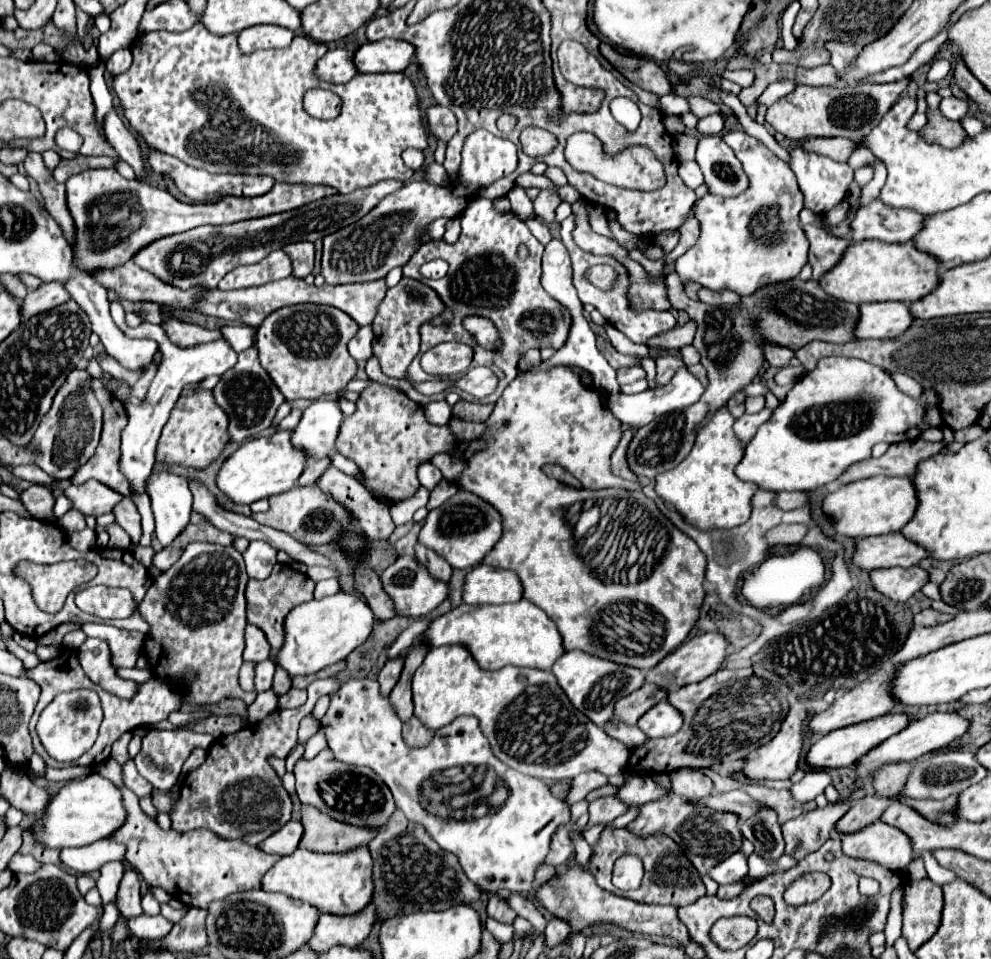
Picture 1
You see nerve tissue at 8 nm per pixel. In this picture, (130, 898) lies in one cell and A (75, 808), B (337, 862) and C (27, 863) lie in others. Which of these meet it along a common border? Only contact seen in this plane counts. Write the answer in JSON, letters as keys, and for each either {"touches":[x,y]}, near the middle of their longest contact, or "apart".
{"A":"apart","B":"apart","C":"apart"}

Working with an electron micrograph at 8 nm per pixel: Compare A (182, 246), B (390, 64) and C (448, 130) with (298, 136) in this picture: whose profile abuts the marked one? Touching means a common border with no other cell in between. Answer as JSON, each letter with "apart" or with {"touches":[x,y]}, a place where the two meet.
{"A":{"touches":[371,185]},"B":{"touches":[380,72]},"C":{"touches":[425,125]}}

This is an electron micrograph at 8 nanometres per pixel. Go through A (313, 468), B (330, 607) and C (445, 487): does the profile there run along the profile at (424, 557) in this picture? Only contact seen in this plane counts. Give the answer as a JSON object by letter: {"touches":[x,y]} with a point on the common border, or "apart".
{"A":"apart","B":"apart","C":"apart"}

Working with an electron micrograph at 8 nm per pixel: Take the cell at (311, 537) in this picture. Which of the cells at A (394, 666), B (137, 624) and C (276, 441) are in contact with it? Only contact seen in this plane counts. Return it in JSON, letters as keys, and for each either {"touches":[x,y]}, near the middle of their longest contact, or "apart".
{"A":"apart","B":"apart","C":{"touches":[281,492]}}

